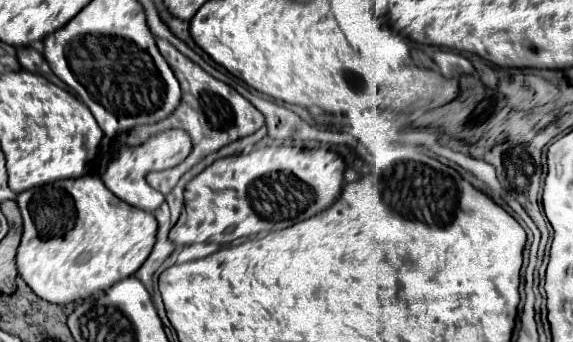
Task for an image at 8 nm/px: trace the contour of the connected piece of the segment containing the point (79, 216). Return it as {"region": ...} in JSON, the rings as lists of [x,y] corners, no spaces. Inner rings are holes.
{"region":[[[96,170],[80,178],[56,180],[52,184],[26,190],[18,196],[18,206],[20,212],[30,218],[24,222],[24,234],[18,246],[18,274],[40,298],[54,304],[84,300],[94,292],[108,290],[114,282],[132,276],[148,258],[156,242],[158,222],[154,214],[122,202],[106,188],[102,176]]]}

